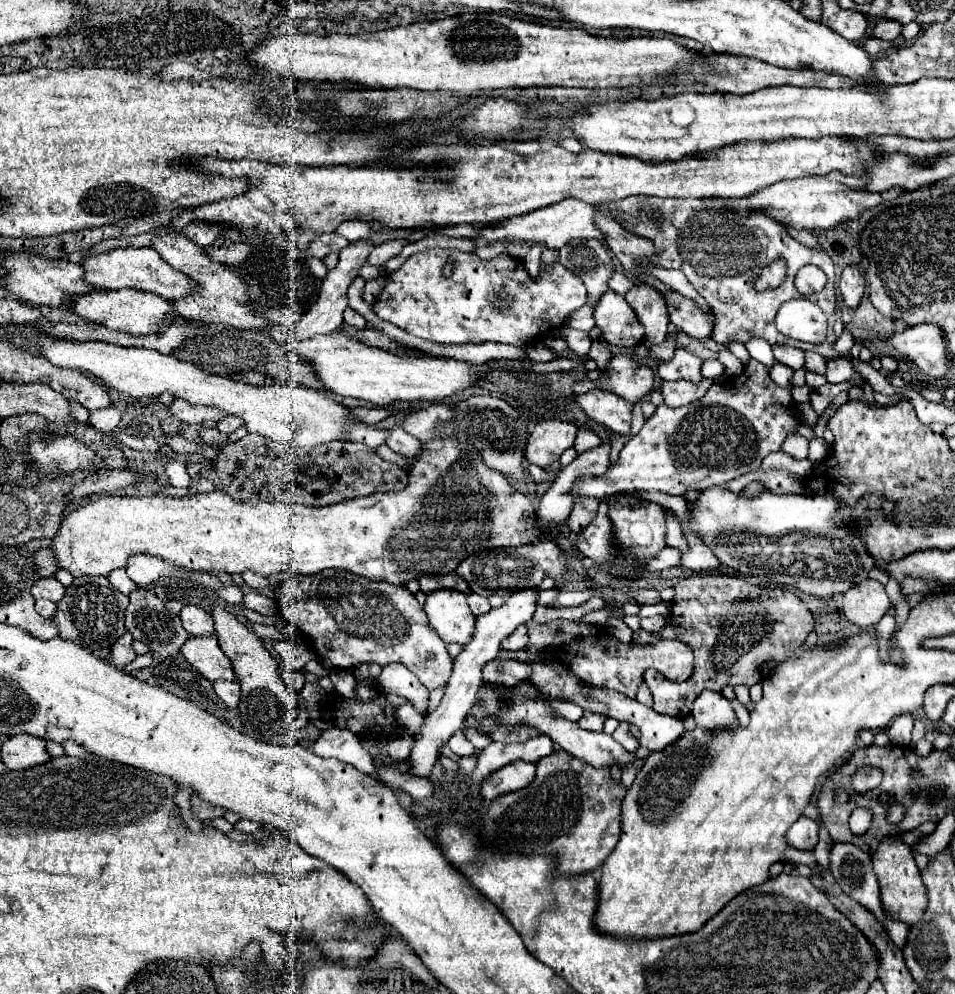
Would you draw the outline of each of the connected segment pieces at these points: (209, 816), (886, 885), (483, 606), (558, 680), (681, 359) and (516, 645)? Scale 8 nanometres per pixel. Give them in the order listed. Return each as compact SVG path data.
M199 796L191 798L191 810L199 820L213 820L213 818L225 814L225 808L215 808L211 804L205 804Z
M897 834L887 836L883 840L883 844L879 844L877 850L873 852L873 866L875 866L875 874L879 878L881 902L883 902L883 908L887 910L887 914L891 914L893 918L897 918L901 922L907 922L909 926L917 924L925 912L927 896L923 894L925 886L921 882L919 868L913 860L911 846L907 842L903 842L901 836L897 836Z
M471 592L471 594L467 594L467 602L469 602L469 608L473 610L475 616L485 614L487 610L491 610L491 604L489 604L489 598L487 596L479 596L479 594Z
M527 660L523 662L531 668L531 678L529 682L547 698L559 698L559 700L567 700L573 702L577 706L581 706L583 710L589 712L601 712L607 714L611 718L629 722L633 726L639 728L639 743L640 746L647 748L647 750L663 750L667 746L667 742L675 742L679 738L679 734L683 734L683 720L675 718L675 716L667 716L667 714L659 714L643 704L639 704L637 700L631 700L615 690L599 690L579 678L575 678L575 674L571 674L571 670L567 668L555 668L555 664L547 662L547 660Z
M675 350L675 356L673 360L669 362L663 362L659 366L659 376L663 380L689 380L689 382L699 382L703 380L703 374L701 374L701 366L703 366L703 360L687 350Z
M519 626L513 634L509 634L503 642L501 642L501 648L503 650L523 650L527 646L527 628L525 626Z

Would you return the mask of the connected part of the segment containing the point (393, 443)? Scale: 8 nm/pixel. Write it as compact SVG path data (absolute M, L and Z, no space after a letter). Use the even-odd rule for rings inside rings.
M399 424L391 426L389 428L389 436L387 436L387 442L385 442L393 452L405 456L405 458L413 458L417 454L417 446L419 446L419 440L413 438L411 434L407 434Z

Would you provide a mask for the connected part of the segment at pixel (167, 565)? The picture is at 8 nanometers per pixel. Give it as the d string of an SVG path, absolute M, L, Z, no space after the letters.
M135 554L127 562L127 576L137 584L137 586L151 586L163 576L187 576L187 578L197 578L195 572L187 572L173 562L163 562L161 558L149 556L149 554Z

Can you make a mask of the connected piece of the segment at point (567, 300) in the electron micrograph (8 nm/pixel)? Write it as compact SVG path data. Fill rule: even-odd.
M427 248L427 250L423 250L423 252L417 252L417 254L409 256L409 258L405 260L405 264L403 264L399 270L395 270L395 272L391 272L391 274L385 276L385 288L383 288L383 292L379 294L379 298L375 300L373 310L377 312L379 318L389 320L391 324L403 328L405 332L409 332L409 334L413 334L413 336L417 336L417 338L431 340L431 342L441 342L441 344L481 344L481 342L501 342L501 344L525 346L525 344L533 342L533 340L537 338L537 334L543 334L543 332L555 330L555 328L559 328L561 324L565 324L565 320L567 320L575 310L579 310L585 302L587 302L587 292L585 292L583 282L579 282L579 278L575 278L575 274L571 274L561 262L555 262L555 264L545 266L545 270L541 270L537 278L531 278L529 272L525 270L523 262L517 260L517 258L511 258L511 256L507 256L507 254L499 254L499 256L493 258L493 260L481 260L475 252L459 252L459 250L453 250L453 248ZM447 260L453 260L453 262L455 262L455 270L453 270L453 274L451 274L449 278L445 278L443 272L441 272L441 268L443 268L443 264L445 264Z

